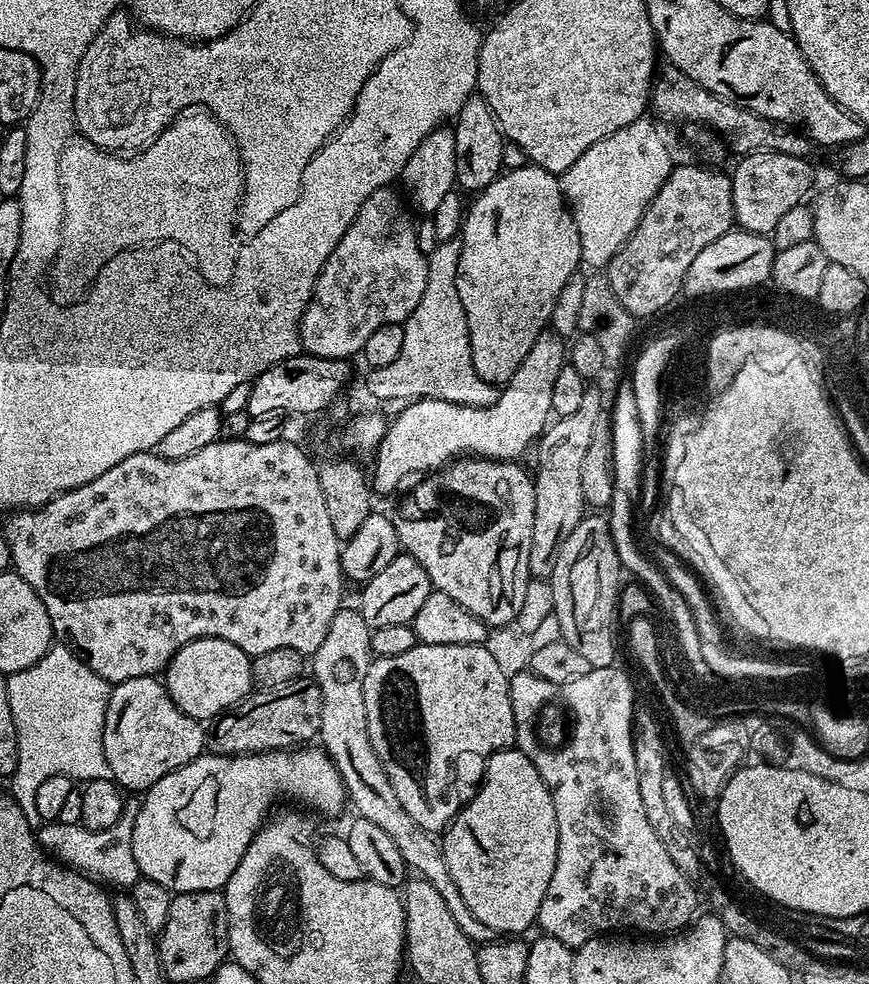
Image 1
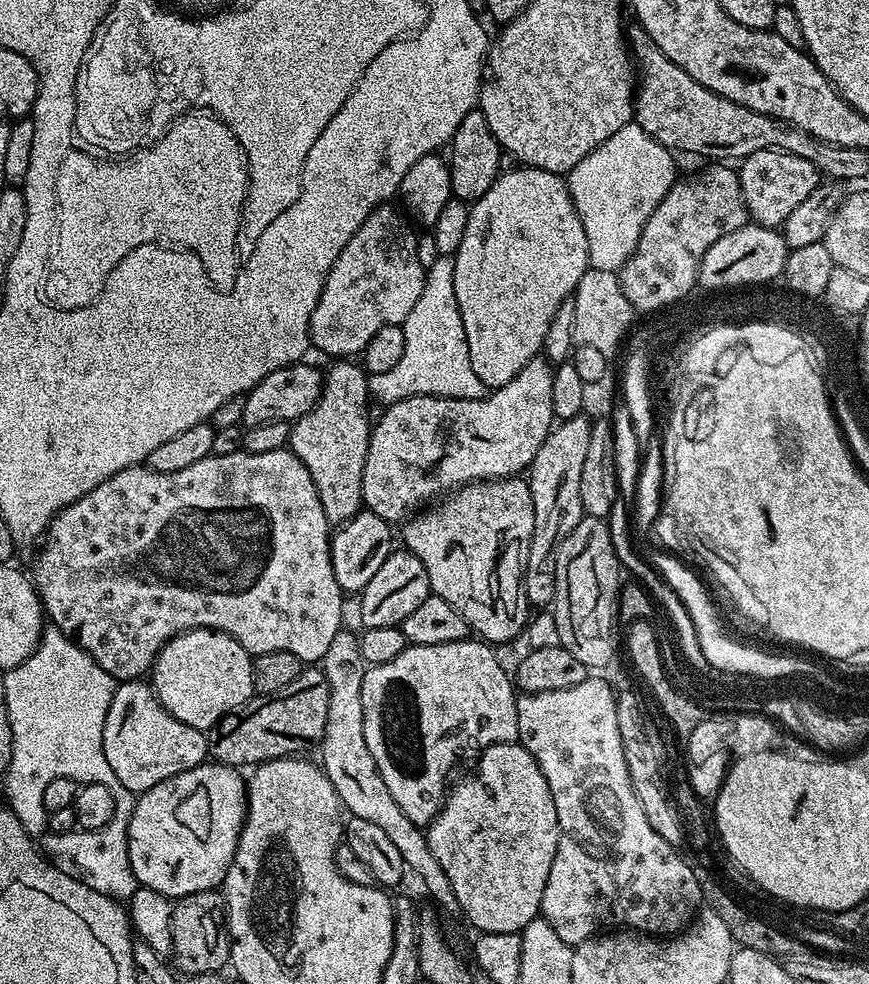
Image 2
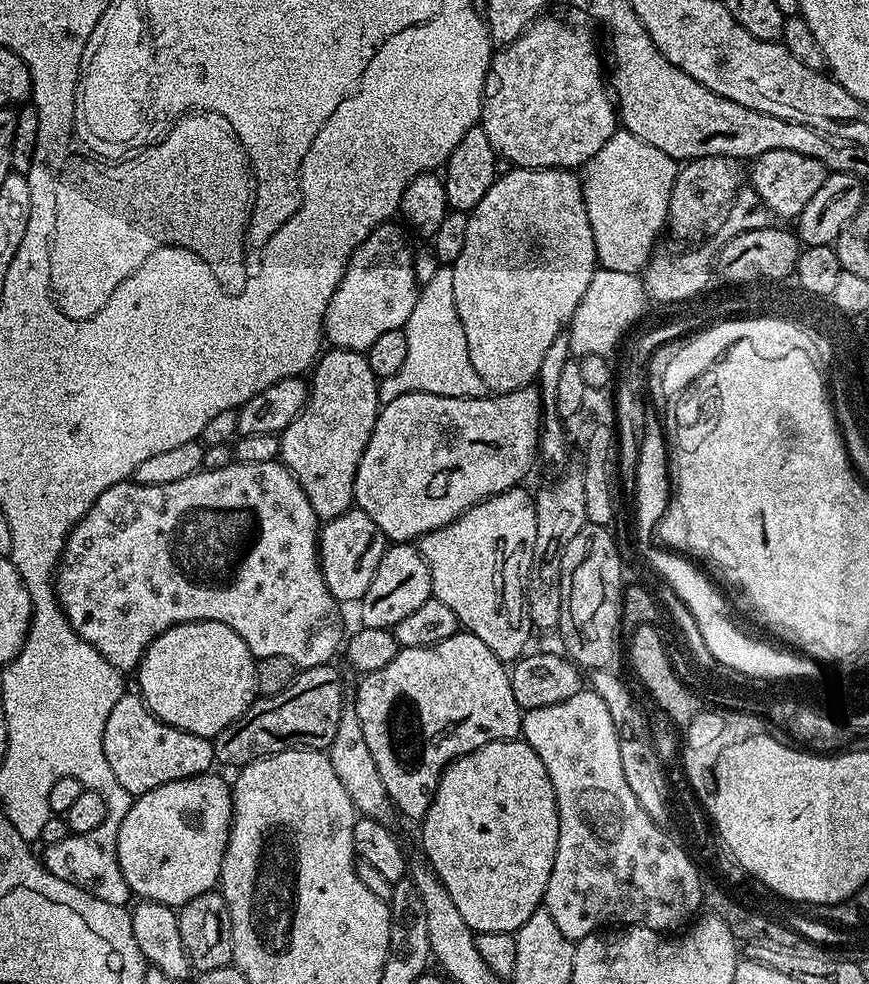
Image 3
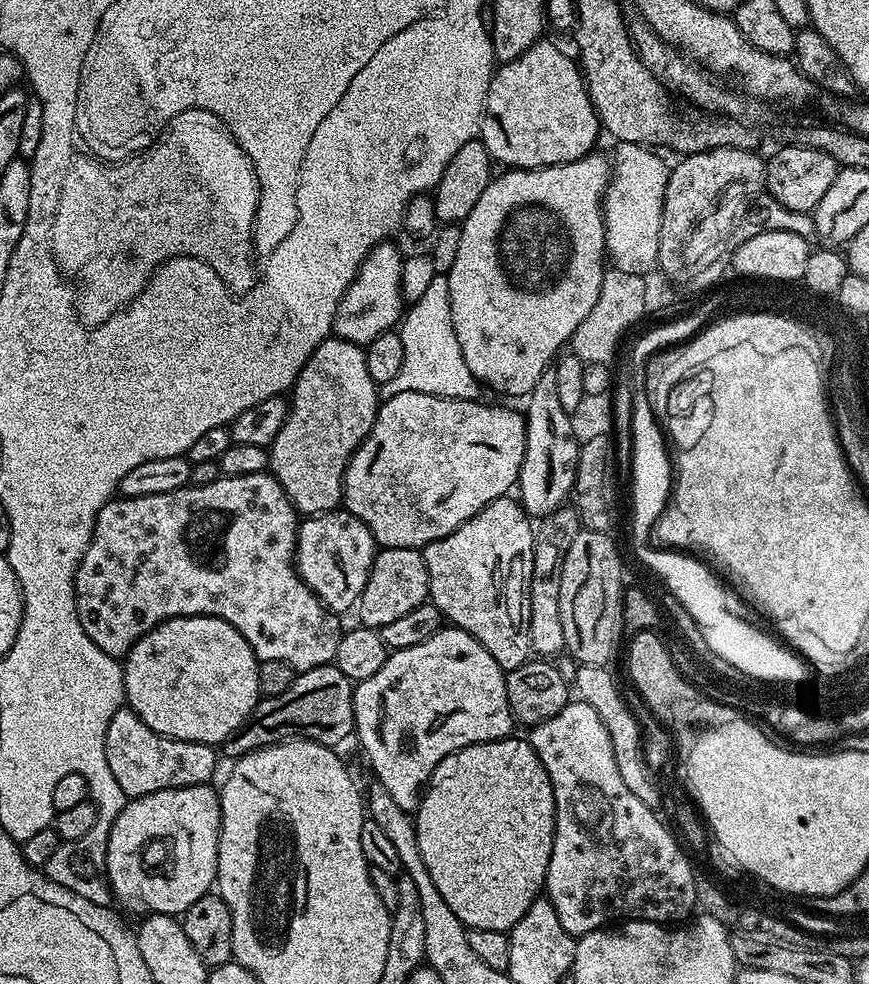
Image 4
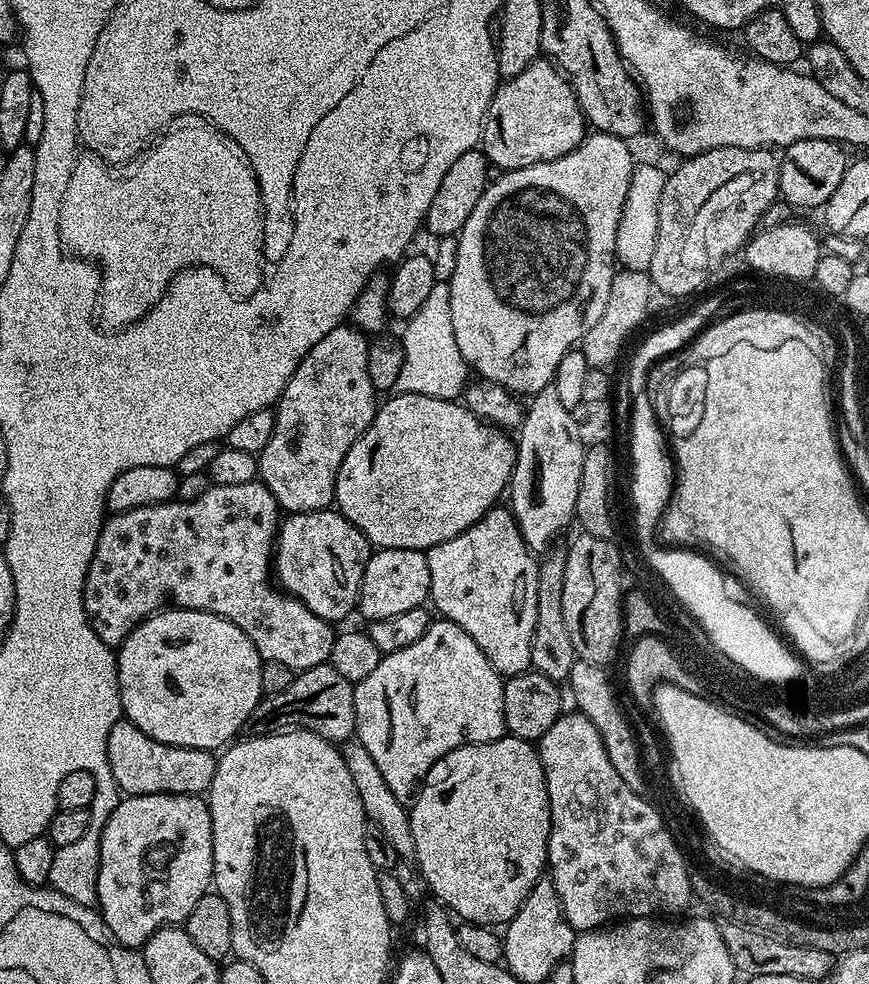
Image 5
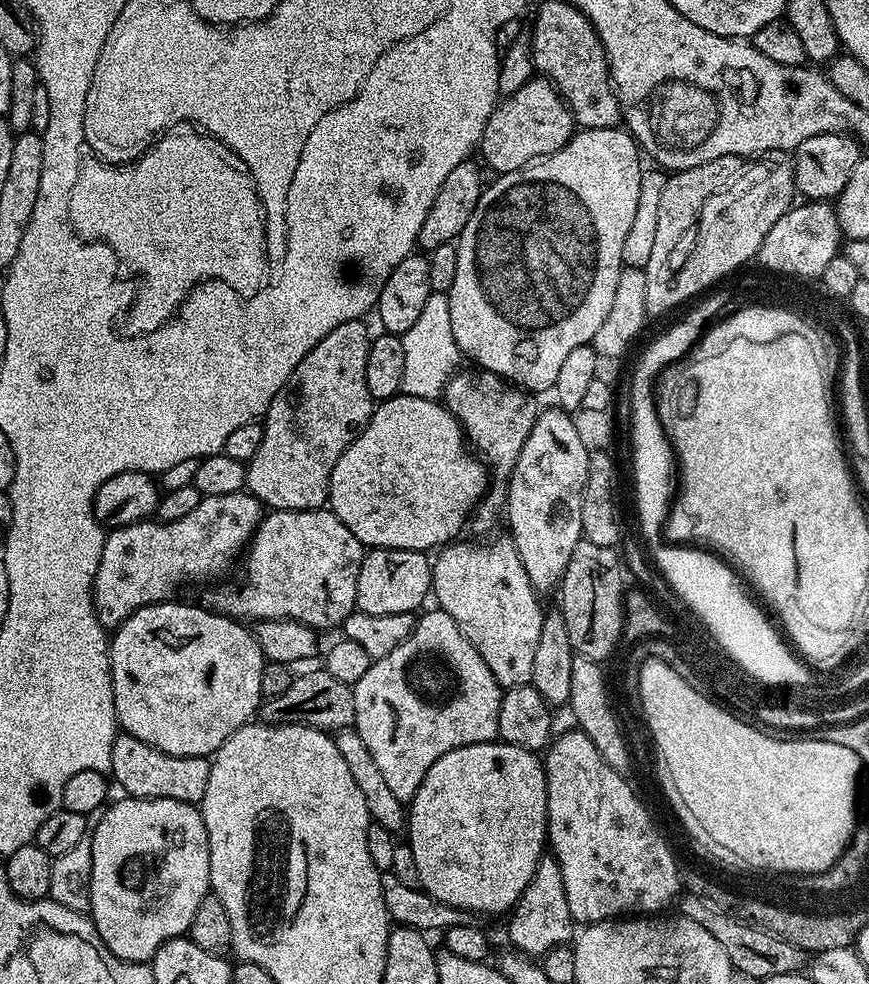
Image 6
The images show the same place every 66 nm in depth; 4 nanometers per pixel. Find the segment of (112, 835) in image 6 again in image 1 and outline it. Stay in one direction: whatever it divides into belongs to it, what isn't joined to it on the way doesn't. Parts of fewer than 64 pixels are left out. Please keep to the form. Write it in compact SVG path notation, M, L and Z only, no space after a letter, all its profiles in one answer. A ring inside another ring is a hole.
M304 746L299 750L258 752L246 756L214 756L201 754L186 766L174 770L162 778L159 784L150 786L143 793L136 809L134 822L134 862L145 880L158 882L171 892L215 892L223 889L225 882L234 874L242 854L269 819L268 811L279 796L288 800L301 800L308 808L324 816L336 816L346 808L344 783L328 757L328 753L316 746Z

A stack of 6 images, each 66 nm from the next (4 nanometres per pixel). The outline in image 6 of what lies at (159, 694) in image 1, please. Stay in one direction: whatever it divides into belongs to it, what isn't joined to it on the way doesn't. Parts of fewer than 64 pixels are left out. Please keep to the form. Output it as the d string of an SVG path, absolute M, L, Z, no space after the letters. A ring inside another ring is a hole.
M127 734L117 735L112 751L111 779L120 783L121 793L137 800L149 800L150 798L174 798L178 802L186 802L193 806L199 805L206 794L206 782L210 782L210 760L206 756L175 756L166 754L154 746L146 746L138 738Z

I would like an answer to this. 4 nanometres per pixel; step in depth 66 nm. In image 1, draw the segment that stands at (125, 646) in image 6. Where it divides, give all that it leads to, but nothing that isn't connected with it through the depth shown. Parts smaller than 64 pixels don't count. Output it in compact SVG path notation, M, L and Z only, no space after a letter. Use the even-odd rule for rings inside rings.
M198 638L182 646L164 669L162 679L178 708L201 722L210 721L227 708L232 708L254 688L250 657L234 646L234 642L222 638Z

